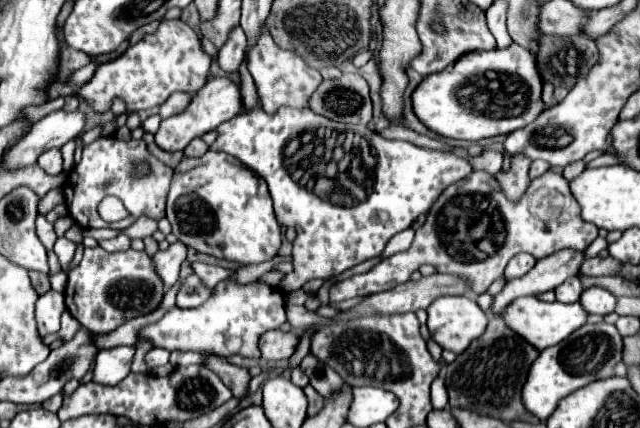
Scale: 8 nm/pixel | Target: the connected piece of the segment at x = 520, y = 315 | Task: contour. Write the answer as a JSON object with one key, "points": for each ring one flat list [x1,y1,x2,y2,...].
{"points":[[525,296,525,298,513,300,513,304,509,304,509,308,505,308,503,320,505,320,505,324,509,324,509,328,513,328,513,332,521,334,525,340,529,340,529,344,533,344,541,352,547,346,555,346,557,342,565,340,571,332,581,328,587,320,587,312,581,308,579,302,575,302,575,304,563,304,557,300,543,302,535,296]]}

